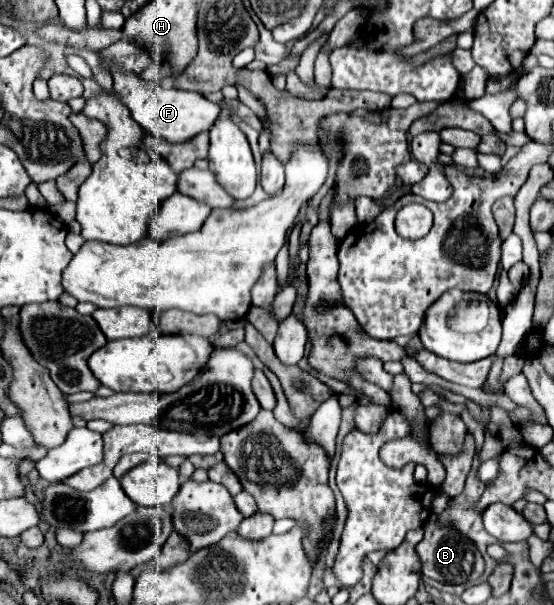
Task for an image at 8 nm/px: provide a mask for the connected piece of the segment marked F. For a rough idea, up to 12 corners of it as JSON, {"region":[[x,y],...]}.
{"region":[[112,73],[132,119],[186,143],[210,131],[220,107],[194,91]]}

